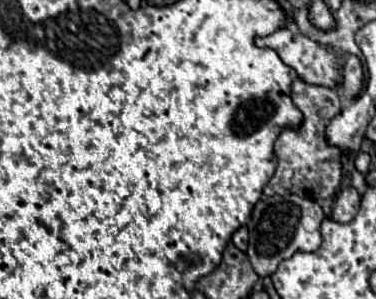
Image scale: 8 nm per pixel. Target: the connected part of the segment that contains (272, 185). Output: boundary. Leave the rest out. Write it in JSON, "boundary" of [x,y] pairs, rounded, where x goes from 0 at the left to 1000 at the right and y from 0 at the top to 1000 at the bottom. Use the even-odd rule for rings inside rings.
{"boundary":[[[787,264],[777,278],[777,331],[782,351],[809,378],[809,405],[793,438],[761,431],[734,485],[734,525],[739,559],[713,619],[702,625],[707,652],[761,652],[787,645],[814,666],[872,666],[883,659],[910,605],[910,505],[904,492],[888,492],[867,465],[867,425],[872,411],[904,378],[904,331],[888,298],[856,291],[856,284],[824,284],[803,264]]]}

